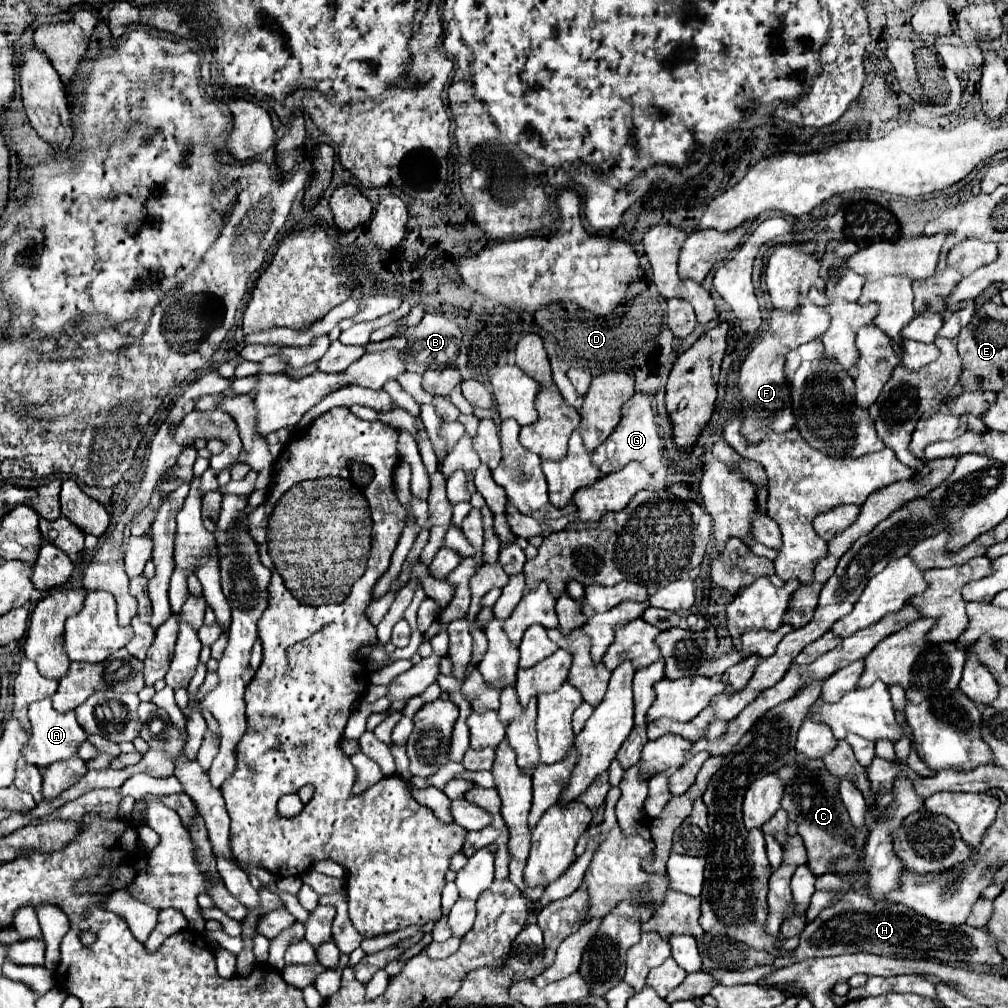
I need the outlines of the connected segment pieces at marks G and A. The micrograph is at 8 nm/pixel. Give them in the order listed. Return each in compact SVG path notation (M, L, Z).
M635 393L621 409L623 417L621 423L615 427L615 431L609 435L609 439L605 443L601 443L595 451L593 451L593 465L603 473L609 475L613 471L619 471L621 467L625 467L631 461L639 461L649 473L655 473L661 467L661 459L663 459L663 445L661 445L661 437L659 437L659 427L657 427L657 415L653 411L653 403L651 397L643 395L643 393Z
M43 699L43 701L37 701L29 707L29 721L31 721L31 737L29 737L29 743L23 747L23 755L27 759L27 763L35 765L35 767L49 767L57 761L65 761L65 759L71 759L77 755L77 747L87 741L87 733L81 729L81 725L77 723L75 719L75 713L69 711L65 715L57 713L53 707L51 707L51 699Z

